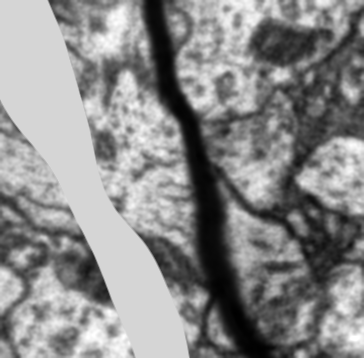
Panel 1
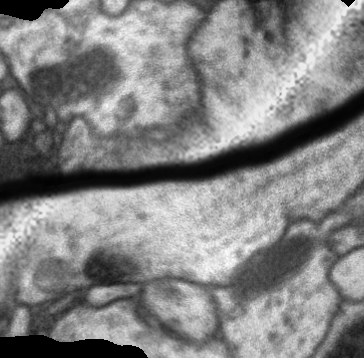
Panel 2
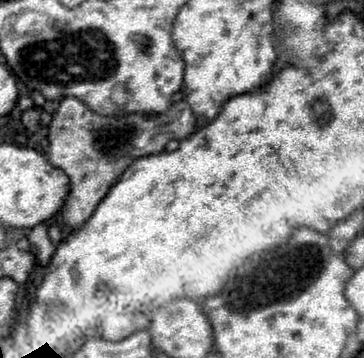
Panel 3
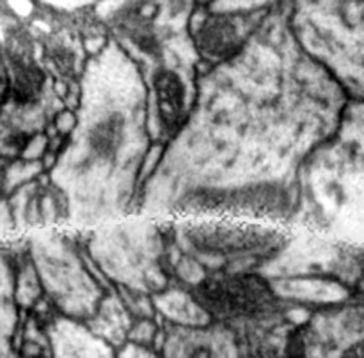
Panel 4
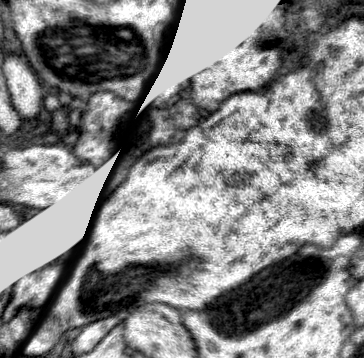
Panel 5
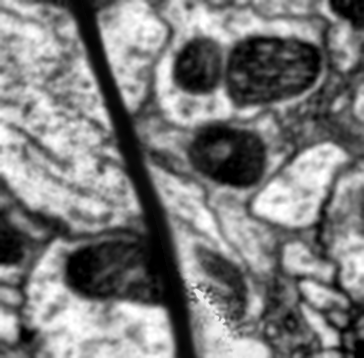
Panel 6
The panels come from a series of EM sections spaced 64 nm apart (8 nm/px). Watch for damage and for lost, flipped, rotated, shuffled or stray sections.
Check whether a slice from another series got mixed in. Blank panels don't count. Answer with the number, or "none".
4

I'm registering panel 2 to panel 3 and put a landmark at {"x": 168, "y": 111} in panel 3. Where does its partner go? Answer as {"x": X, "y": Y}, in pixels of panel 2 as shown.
{"x": 182, "y": 135}

